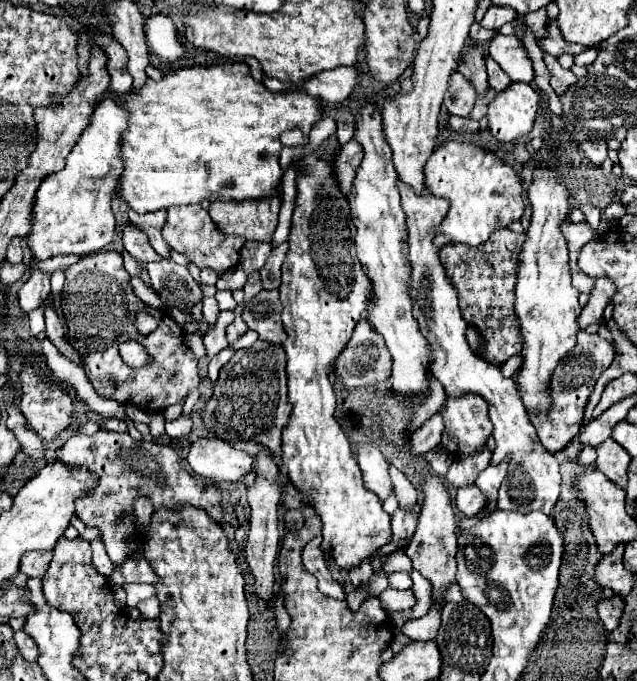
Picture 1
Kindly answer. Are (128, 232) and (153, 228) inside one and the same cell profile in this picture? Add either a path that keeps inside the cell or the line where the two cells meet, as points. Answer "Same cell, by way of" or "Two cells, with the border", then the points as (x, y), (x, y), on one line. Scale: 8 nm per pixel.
Two cells, with the border (129, 222), (143, 229), (152, 248), (159, 255), (162, 255), (162, 258)

